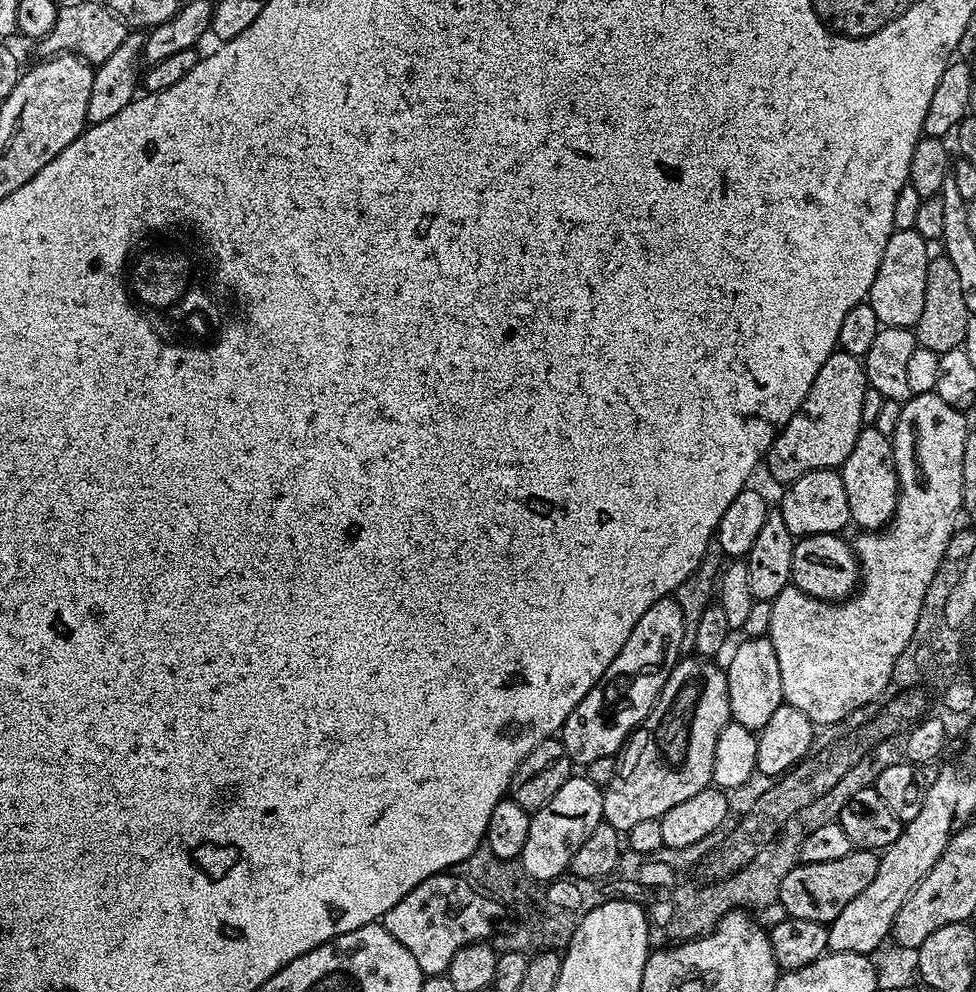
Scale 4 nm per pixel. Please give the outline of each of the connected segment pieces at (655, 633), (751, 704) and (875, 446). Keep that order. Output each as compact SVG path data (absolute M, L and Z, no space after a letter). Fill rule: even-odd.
M664 596L658 602L654 602L654 606L650 606L650 610L646 610L646 614L642 614L642 618L638 618L638 622L634 626L634 630L630 630L630 638L626 638L626 649L631 650L631 652L633 651L632 652L632 660L627 660L627 658L624 658L624 659L615 660L614 662L610 662L610 666L606 666L606 674L602 674L602 678L598 678L598 682L596 683L595 686L593 686L588 691L588 693L586 694L586 698L582 698L582 702L578 702L578 706L574 706L574 710L570 714L570 718L566 718L566 722L564 723L564 726L563 726L563 729L562 729L562 739L564 741L564 749L566 750L566 754L572 760L573 765L587 766L587 764L589 764L590 762L596 761L597 758L606 758L607 756L616 756L617 753L619 753L621 751L621 749L623 749L625 747L625 745L627 745L632 733L635 732L636 729L639 728L641 724L643 724L644 719L647 718L647 716L649 716L649 714L652 712L652 707L656 705L656 699L658 699L658 697L660 697L660 691L663 690L664 683L666 683L666 681L668 680L668 675L672 673L672 664L668 663L668 662L676 662L676 661L679 661L681 659L682 653L680 653L680 643L683 642L684 636L685 636L685 640L686 640L686 628L685 628L685 632L684 632L684 612L683 612L682 609L680 609L679 602L676 601L676 598L673 598L672 596ZM644 648L664 648L664 656L665 656L666 659L668 659L668 662L666 662L666 664L647 664L647 662L644 661L644 659L647 658L648 652Z
M754 636L741 641L726 663L731 719L751 732L759 733L766 722L770 722L774 710L785 703L782 674L778 670L778 654L774 654L774 646L767 636Z
M874 426L861 427L854 442L854 450L850 450L839 474L846 486L846 502L850 502L851 523L857 524L857 529L860 530L883 529L892 519L896 509L896 495L900 493L889 436L882 434Z

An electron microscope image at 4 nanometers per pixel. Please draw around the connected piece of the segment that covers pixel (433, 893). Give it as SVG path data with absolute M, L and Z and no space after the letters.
M441 874L414 886L402 902L382 917L382 923L387 932L410 950L425 976L442 976L448 971L450 958L454 958L462 946L487 941L497 931L496 924L503 922L504 910L503 903L475 893L461 876Z

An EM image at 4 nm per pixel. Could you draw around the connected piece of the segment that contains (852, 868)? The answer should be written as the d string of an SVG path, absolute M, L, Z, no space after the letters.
M853 850L846 854L846 858L838 858L834 862L797 863L796 867L784 873L779 901L789 916L810 918L829 925L852 899L870 886L874 874L878 874L879 865L880 857L872 850Z

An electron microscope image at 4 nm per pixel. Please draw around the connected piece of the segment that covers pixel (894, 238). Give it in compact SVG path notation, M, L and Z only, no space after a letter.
M913 227L893 231L886 242L882 262L878 262L878 274L874 274L874 282L866 297L883 327L915 329L918 318L922 318L922 302L926 299L926 266L930 259L928 248L929 241L924 240Z

